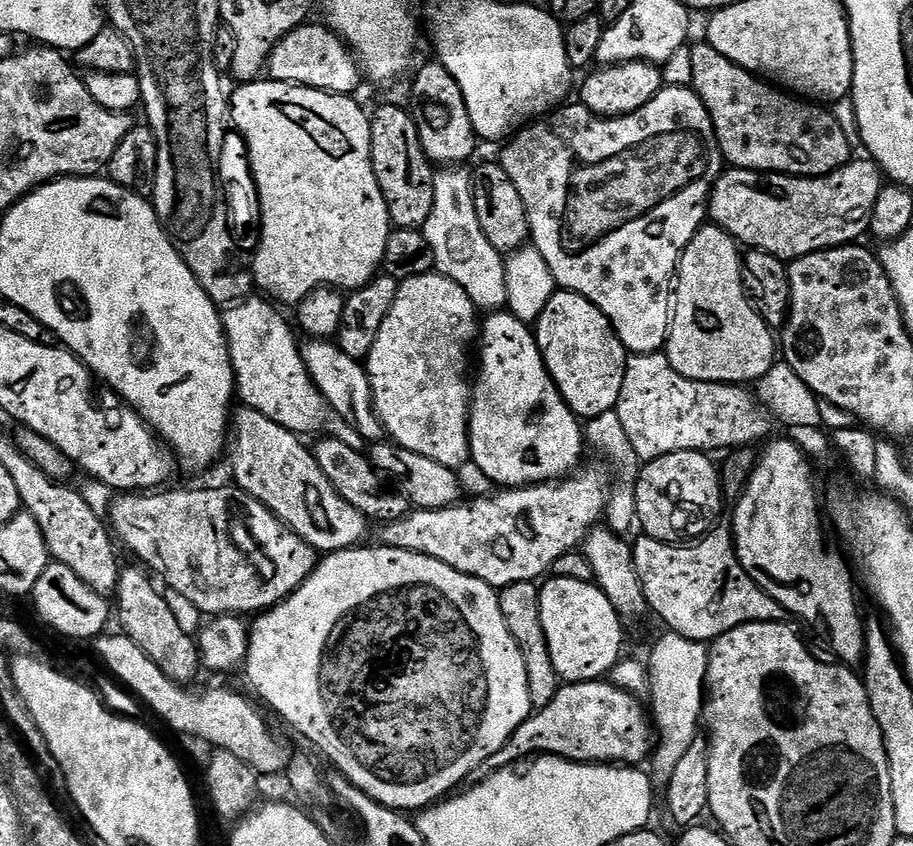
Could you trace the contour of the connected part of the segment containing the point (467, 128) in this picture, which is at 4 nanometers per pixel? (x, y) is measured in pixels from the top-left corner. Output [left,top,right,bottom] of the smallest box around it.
[410,62,478,166]

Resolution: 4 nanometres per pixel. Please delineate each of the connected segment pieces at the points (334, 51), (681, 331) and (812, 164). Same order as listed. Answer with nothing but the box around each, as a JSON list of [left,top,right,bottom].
[[267,23,362,96],[666,222,778,386],[690,42,854,176]]

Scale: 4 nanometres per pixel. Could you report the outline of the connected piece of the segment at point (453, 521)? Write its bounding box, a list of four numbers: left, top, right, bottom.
[379,467,610,590]

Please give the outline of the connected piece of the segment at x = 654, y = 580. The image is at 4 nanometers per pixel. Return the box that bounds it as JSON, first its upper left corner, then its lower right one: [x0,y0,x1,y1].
[632,527,789,642]

